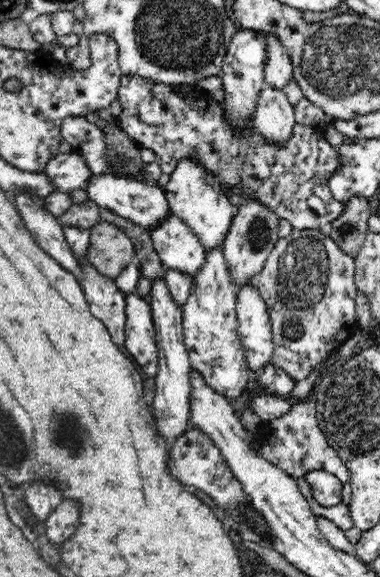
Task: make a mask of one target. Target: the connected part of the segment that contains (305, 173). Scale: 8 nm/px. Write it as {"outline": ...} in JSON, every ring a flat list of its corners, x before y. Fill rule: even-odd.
{"outline":[[124,75,120,78,118,100,122,108,120,119,117,121,120,127,141,147,149,148,149,150,153,150,153,152,155,152,156,161,159,163,163,174,170,175,173,172,173,169,176,168,177,164,179,164,179,162,183,162,183,160,194,160,196,164,201,164,201,168,205,168,206,172,217,174,217,176,221,178,223,186,227,186,227,188,235,188,235,190,233,190,235,193,238,193,239,190,242,190,243,194,247,194,247,198,255,199,257,202,261,203,261,205,265,205,265,208,269,208,270,212,273,212,275,216,281,220,281,222,289,222,292,226,292,229,296,230,314,230,320,228,322,225,336,221,337,218,340,217,340,214,344,212,344,206,347,205,347,202,339,201,339,199,335,198,329,185,329,178,331,178,331,176,333,176,333,174,335,174,335,172,337,172,341,166,344,166,343,157,341,157,341,160,337,160,337,152,333,150,333,146,331,146,331,144,329,144,329,142,327,142,323,136,319,136,319,134,317,134,317,132,315,132,315,130,313,130,313,128,311,128,311,126,308,124,296,122,293,126,293,132,291,132,289,139,285,143,275,143,275,141,269,141,265,135,259,136,260,131,253,132,249,138,237,138,237,136,235,136,235,131,242,133,245,129,248,129,248,126,245,126,243,130,239,130,233,121,229,120,229,124,227,124,227,122,225,122,225,115,227,115,225,106,221,108,219,101,209,100,209,98,205,96,205,92,201,92,199,90,199,96,197,96,197,94,179,96,179,94,173,94,173,88,171,85,147,80,145,77,130,75],[312,194,319,196,319,198,321,198,321,200,323,200,326,205,327,212,323,217,313,213,311,208,307,205,307,198,309,198,309,196]]}

